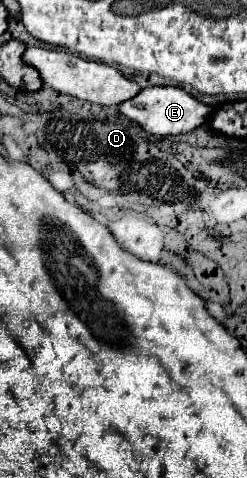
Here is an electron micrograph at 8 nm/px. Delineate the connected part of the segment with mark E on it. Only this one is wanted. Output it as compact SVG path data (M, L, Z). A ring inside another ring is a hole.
M174 86L144 88L132 100L120 104L120 112L126 118L130 118L132 122L138 122L148 134L154 134L154 136L176 136L176 134L192 132L198 126L206 124L214 114L214 110L216 106L202 104L200 100L190 96L184 88L174 88Z

